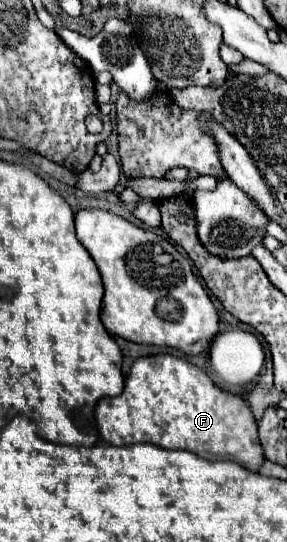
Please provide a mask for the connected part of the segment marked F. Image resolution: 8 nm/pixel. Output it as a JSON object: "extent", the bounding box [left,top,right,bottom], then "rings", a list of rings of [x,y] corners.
{"extent":[96,355,264,471],"rings":[[[174,355],[140,357],[132,363],[126,387],[118,397],[104,397],[96,405],[100,437],[112,445],[154,443],[164,449],[186,449],[206,459],[228,459],[250,471],[264,461],[258,429],[244,399],[220,389],[206,371]]]}

